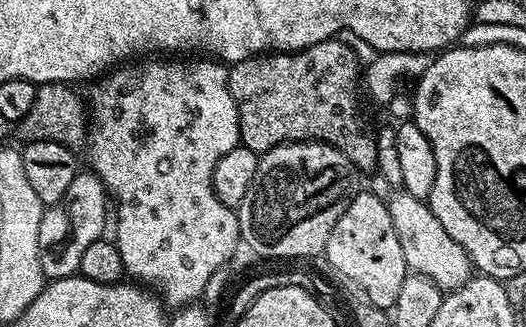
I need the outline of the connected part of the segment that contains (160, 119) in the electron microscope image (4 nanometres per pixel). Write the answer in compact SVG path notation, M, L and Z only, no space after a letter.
M166 59L170 61L146 61L143 65L130 65L134 63L126 63L121 67L115 67L110 70L109 73L105 74L93 86L94 90L90 93L90 101L88 97L88 136L86 138L86 147L84 150L84 156L90 160L89 168L92 170L95 175L102 180L102 185L106 188L107 194L112 198L112 205L118 208L118 222L113 222L112 225L112 233L114 229L114 234L112 234L112 240L115 245L118 246L118 250L120 251L120 259L124 259L124 267L126 268L126 277L133 279L135 282L141 283L143 286L149 287L151 290L156 291L157 296L161 298L163 302L167 306L174 305L173 307L181 307L184 305L188 305L194 302L197 302L199 298L201 298L202 292L204 291L204 287L207 286L208 279L211 278L213 274L220 267L224 267L225 265L230 265L232 259L230 256L233 255L234 252L237 251L238 245L240 249L240 234L238 231L238 214L235 210L229 209L224 203L220 203L220 199L216 199L216 191L212 187L212 171L216 171L216 163L220 163L220 159L224 159L224 155L228 155L228 151L232 151L237 145L240 143L240 138L238 135L238 108L236 107L236 103L232 99L232 91L230 90L230 70L227 68L223 62L217 59L198 59L202 61L190 61L194 59L186 59L183 65L177 65L174 62L174 59Z

